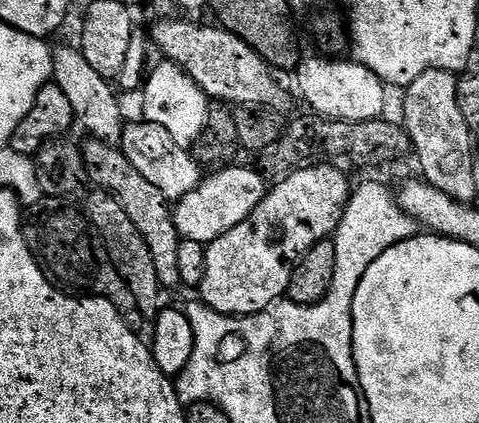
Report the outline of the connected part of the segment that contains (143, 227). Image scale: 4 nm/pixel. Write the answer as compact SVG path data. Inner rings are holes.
M88 137L86 141L87 143L82 143L81 149L88 183L92 187L107 191L112 198L117 199L129 216L129 220L133 220L137 232L141 232L149 248L149 256L153 258L153 268L157 270L160 287L178 287L181 280L177 269L177 249L180 248L181 239L176 232L169 199L161 192L157 192L157 188L153 188L153 184L149 184L149 180L145 180L145 176L137 172L137 168L133 168L133 164L129 164L129 160L118 145L92 137Z

